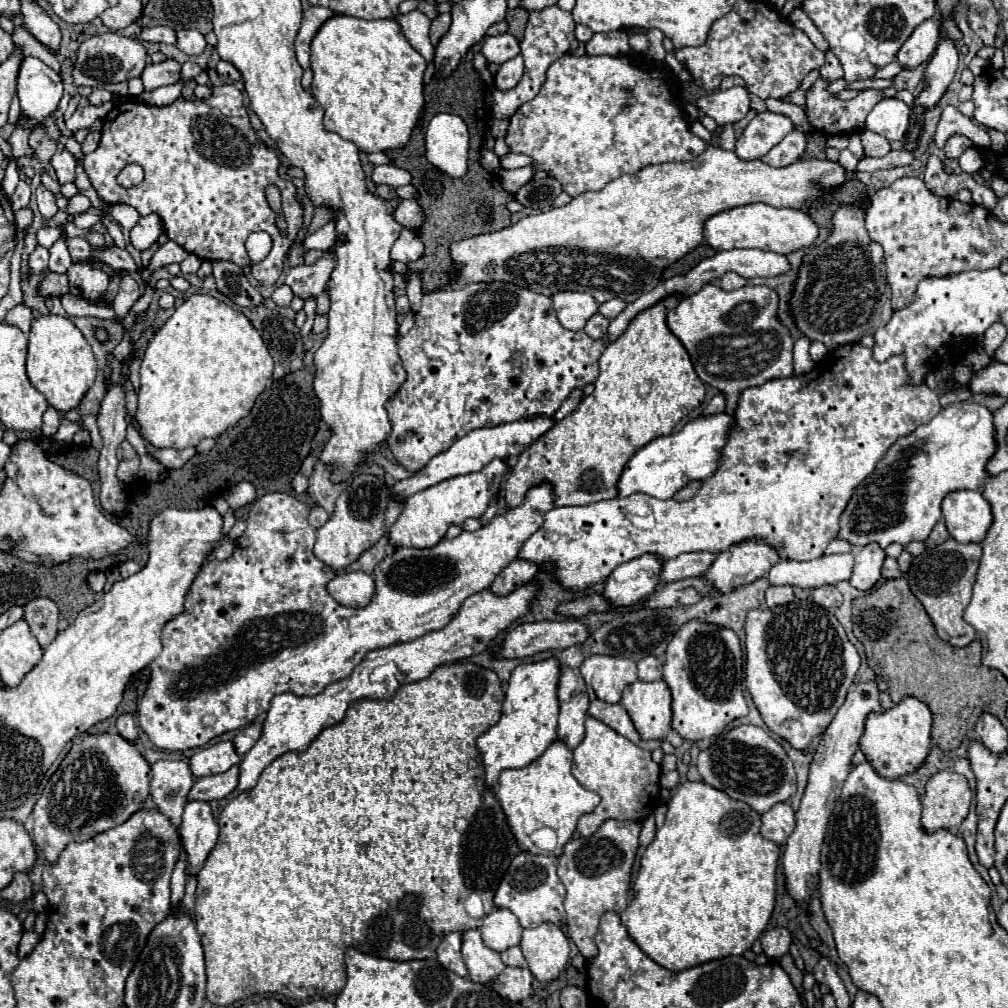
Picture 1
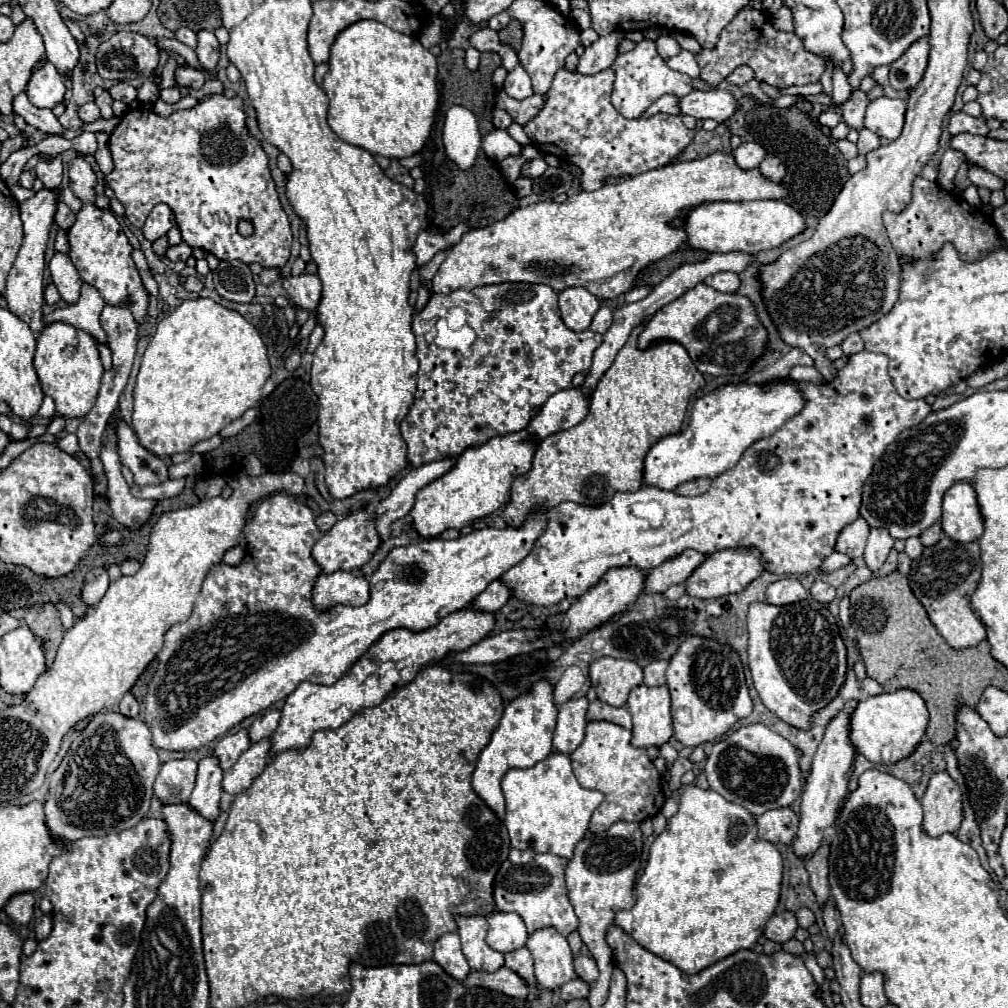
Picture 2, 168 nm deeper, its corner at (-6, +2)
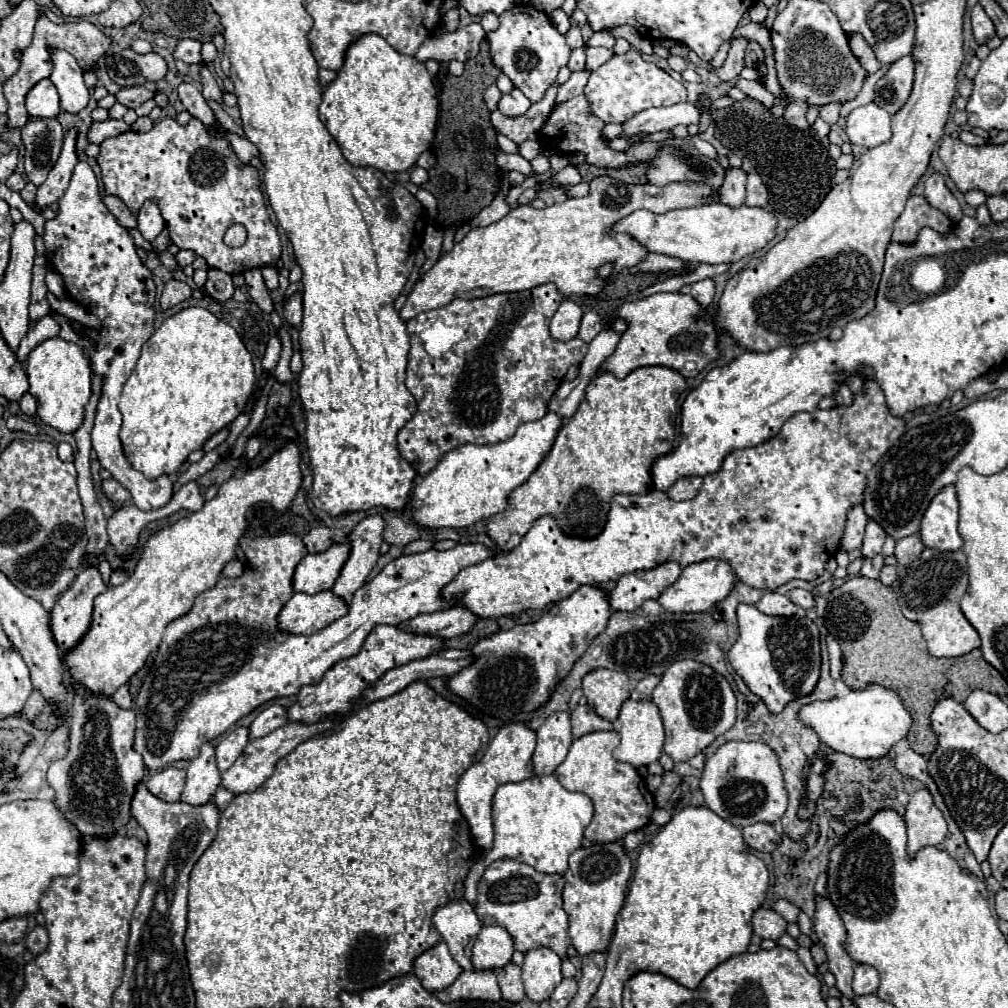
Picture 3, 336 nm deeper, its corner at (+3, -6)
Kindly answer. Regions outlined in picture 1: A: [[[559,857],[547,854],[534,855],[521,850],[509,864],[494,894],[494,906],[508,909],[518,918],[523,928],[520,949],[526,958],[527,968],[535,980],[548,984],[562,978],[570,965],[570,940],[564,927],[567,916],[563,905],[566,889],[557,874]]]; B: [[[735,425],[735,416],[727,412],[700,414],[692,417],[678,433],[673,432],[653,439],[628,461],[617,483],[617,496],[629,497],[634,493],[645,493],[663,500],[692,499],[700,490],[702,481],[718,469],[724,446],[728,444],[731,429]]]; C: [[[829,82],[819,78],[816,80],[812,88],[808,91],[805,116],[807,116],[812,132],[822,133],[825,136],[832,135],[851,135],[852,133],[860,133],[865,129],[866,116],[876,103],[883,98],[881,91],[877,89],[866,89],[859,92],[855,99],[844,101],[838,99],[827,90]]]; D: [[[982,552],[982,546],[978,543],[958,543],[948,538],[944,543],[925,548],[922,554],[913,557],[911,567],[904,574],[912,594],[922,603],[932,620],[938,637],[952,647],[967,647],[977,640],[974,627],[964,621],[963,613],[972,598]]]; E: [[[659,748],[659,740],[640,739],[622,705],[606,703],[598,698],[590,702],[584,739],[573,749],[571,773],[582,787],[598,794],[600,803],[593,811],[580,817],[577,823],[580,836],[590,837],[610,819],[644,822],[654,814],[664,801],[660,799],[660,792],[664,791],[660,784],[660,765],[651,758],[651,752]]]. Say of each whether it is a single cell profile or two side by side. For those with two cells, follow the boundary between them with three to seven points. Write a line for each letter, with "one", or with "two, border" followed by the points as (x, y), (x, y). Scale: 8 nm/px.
A: two, border (563, 928), (553, 922), (542, 922), (523, 930)
B: two, border (701, 482), (697, 479), (690, 480), (673, 497)
C: one
D: one
E: two, border (587, 716), (593, 716), (601, 720), (650, 752)

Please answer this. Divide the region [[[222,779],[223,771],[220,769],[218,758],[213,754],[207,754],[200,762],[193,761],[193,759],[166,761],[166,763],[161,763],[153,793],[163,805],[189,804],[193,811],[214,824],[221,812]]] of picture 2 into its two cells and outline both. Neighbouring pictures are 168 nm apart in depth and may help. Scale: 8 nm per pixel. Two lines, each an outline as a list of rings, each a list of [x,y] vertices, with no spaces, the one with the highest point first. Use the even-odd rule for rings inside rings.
[[[207,754],[198,762],[195,787],[189,806],[212,824],[216,823],[221,812],[222,779],[223,771],[220,769],[218,758],[213,754]]]
[[[178,759],[161,763],[159,775],[153,786],[155,798],[163,805],[189,804],[195,787],[198,762]]]

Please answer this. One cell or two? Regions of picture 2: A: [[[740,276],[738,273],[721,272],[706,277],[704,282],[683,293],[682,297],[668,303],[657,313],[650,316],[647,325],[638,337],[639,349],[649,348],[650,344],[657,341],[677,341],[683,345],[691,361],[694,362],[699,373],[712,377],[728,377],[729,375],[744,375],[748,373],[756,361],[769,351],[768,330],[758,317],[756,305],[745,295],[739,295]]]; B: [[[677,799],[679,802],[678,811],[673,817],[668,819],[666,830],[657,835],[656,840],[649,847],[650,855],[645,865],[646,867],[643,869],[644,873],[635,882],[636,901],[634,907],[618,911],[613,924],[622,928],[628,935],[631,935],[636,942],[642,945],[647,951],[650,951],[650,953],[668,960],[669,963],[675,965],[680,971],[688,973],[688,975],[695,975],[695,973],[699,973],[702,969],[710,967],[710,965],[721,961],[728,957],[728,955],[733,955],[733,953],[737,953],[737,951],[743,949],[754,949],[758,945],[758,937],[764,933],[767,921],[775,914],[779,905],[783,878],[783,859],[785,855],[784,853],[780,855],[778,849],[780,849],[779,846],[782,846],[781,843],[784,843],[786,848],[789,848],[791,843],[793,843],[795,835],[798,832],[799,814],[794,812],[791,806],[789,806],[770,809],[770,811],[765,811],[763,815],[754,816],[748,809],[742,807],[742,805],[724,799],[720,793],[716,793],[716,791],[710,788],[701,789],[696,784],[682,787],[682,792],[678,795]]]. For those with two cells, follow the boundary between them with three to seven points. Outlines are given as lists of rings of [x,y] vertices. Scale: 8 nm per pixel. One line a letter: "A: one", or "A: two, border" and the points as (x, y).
A: two, border (703, 282), (720, 292), (737, 292)
B: two, border (757, 816), (757, 835), (778, 846)

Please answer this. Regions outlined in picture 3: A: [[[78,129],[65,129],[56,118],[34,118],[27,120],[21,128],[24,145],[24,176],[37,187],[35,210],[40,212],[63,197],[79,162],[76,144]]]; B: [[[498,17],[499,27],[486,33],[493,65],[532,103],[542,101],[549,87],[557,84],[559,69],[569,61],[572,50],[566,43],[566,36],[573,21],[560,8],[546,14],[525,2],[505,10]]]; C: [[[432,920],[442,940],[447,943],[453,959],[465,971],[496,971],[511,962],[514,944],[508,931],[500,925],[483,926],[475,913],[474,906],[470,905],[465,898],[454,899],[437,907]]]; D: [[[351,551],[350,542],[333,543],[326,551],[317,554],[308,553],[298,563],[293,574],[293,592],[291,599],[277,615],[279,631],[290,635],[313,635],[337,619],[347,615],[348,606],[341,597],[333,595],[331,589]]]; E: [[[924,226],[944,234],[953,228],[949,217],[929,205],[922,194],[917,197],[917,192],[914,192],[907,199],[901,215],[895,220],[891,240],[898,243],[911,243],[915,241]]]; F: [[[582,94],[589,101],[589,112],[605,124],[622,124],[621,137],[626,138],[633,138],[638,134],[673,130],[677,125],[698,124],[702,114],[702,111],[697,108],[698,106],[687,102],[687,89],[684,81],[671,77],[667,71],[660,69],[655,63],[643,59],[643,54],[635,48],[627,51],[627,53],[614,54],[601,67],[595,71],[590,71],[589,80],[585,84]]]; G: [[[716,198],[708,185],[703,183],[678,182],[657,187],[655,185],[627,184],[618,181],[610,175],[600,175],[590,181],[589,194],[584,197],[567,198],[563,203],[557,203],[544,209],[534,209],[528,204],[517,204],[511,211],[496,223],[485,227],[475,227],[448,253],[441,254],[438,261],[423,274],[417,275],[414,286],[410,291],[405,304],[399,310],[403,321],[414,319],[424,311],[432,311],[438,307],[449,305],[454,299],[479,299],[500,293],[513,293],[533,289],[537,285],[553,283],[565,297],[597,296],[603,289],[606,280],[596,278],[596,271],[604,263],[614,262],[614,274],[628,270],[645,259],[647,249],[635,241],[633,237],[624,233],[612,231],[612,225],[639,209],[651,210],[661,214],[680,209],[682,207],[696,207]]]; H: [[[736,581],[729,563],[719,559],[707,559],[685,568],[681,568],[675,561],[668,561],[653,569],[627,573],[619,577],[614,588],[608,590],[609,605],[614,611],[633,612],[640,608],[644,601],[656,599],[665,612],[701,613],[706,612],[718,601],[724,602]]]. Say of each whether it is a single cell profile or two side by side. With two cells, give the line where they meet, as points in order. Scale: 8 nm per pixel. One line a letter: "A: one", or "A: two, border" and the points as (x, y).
A: two, border (65, 129), (58, 157), (44, 181), (37, 188)
B: two, border (548, 14), (547, 16), (552, 24), (565, 36)
C: two, border (484, 926), (476, 934), (471, 947), (470, 962), (474, 969)
D: two, border (330, 590), (321, 590), (314, 594), (294, 592)
E: one
F: two, border (686, 102), (681, 101), (668, 106), (645, 108), (625, 120), (622, 124)
G: one
H: two, border (682, 568), (676, 579), (656, 599)

